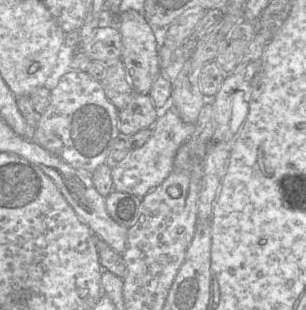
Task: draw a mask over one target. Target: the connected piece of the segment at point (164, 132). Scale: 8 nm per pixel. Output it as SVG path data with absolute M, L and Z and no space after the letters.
M174 107L169 108L156 119L152 126L152 135L144 145L130 150L117 166L111 168L113 191L132 194L140 200L158 187L173 171L173 162L178 148L188 141L195 130L193 123L186 123L179 117Z

